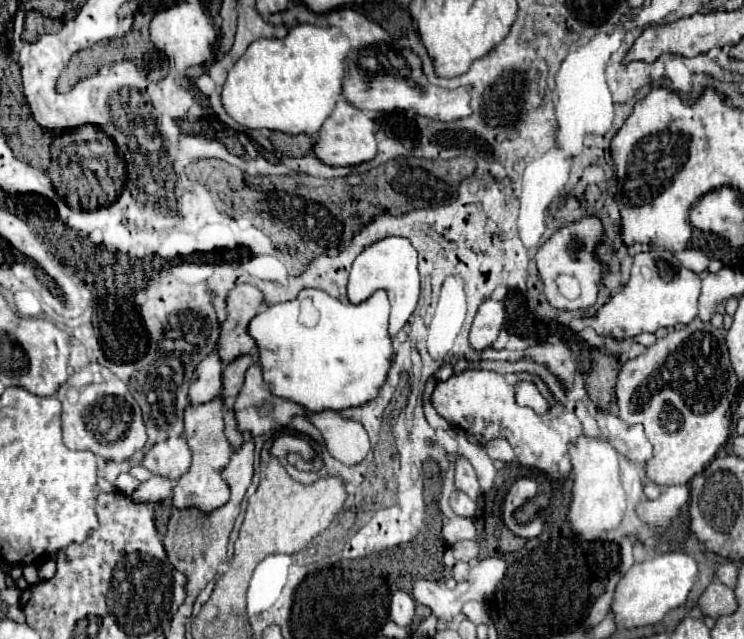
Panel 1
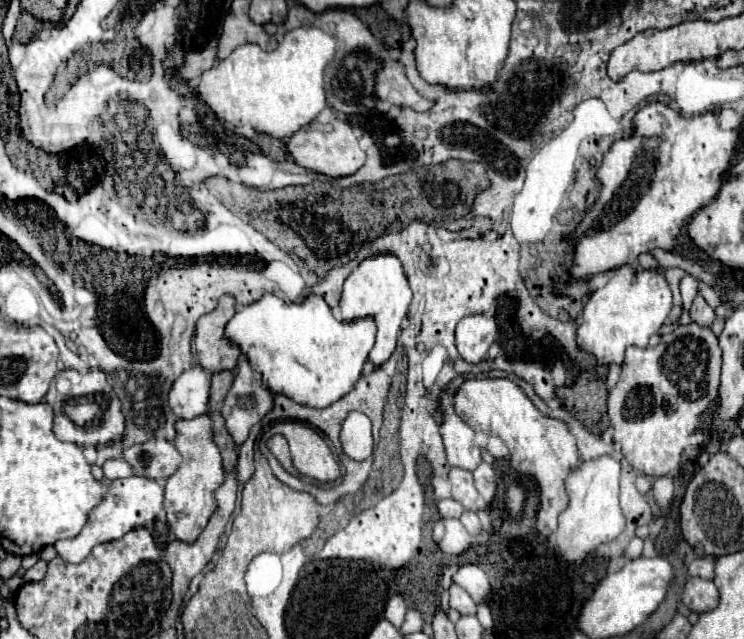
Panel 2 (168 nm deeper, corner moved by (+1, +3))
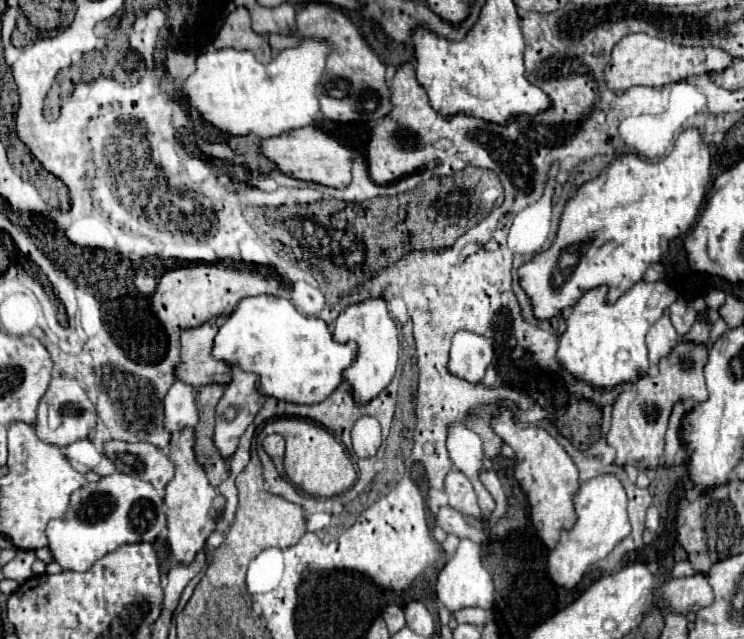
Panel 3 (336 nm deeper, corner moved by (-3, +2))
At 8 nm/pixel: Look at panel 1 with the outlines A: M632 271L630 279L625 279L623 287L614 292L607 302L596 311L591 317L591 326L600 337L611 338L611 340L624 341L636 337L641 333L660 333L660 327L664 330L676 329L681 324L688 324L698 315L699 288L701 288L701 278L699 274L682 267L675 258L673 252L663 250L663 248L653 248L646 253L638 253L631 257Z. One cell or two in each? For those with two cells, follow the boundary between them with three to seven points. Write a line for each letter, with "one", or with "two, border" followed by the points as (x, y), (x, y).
A: one

